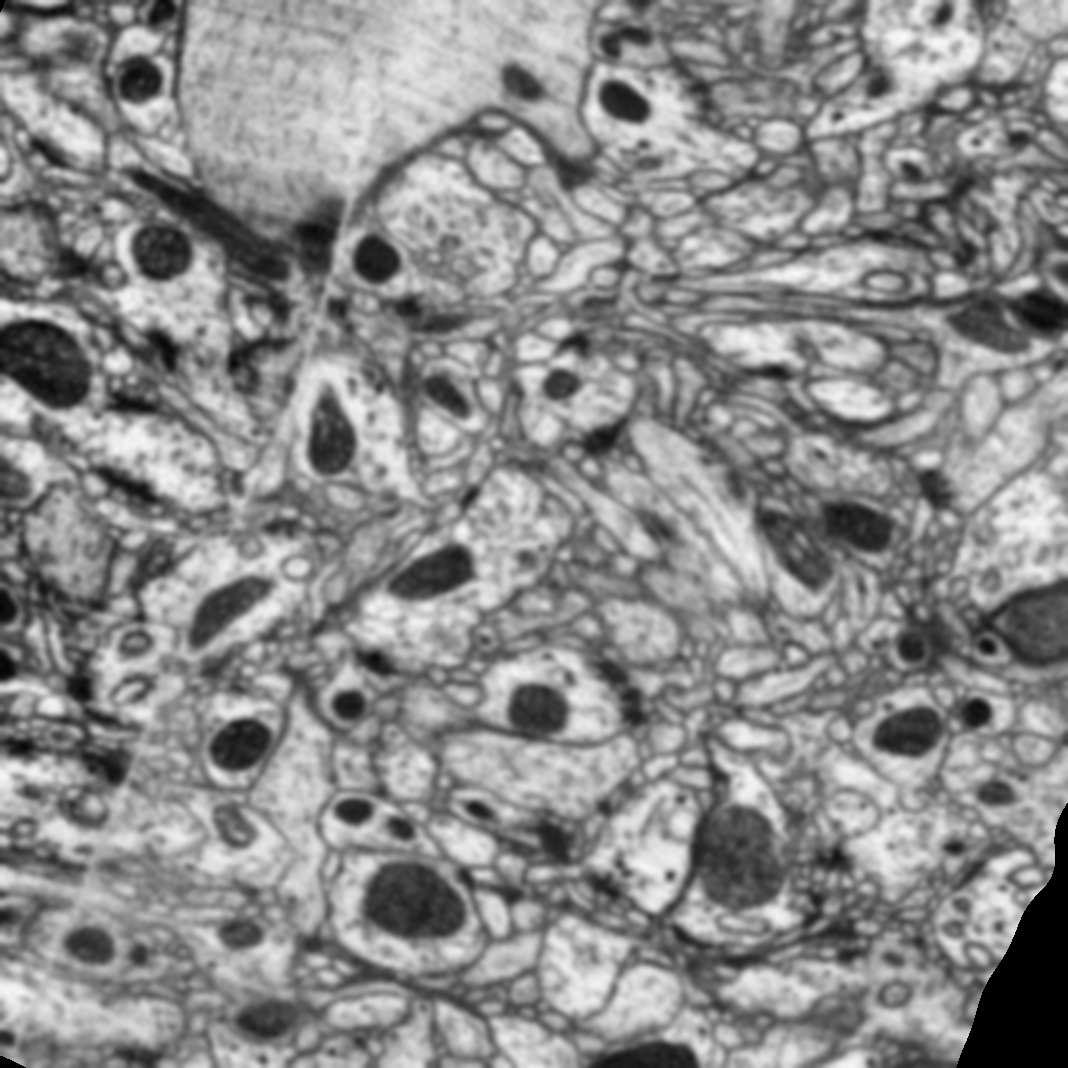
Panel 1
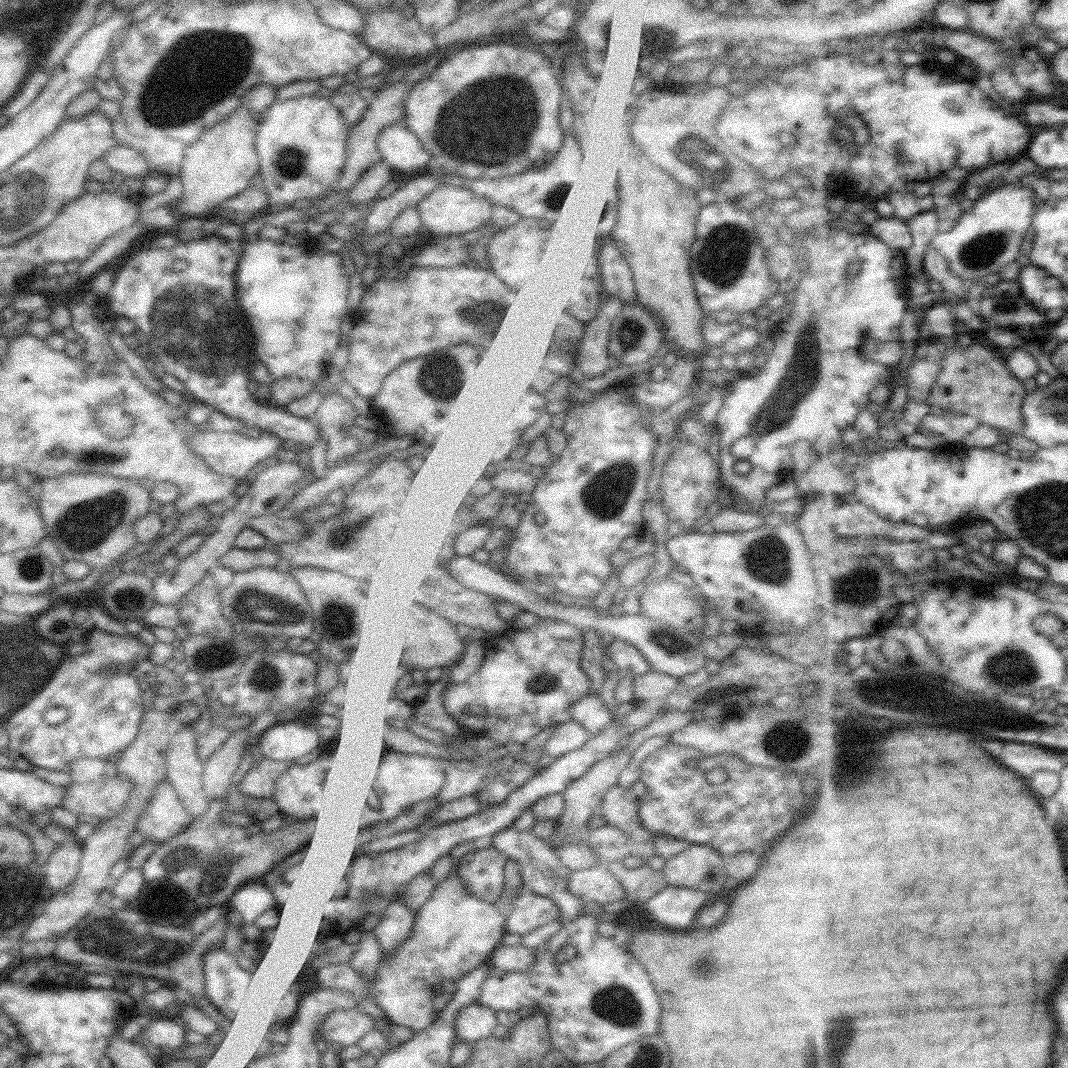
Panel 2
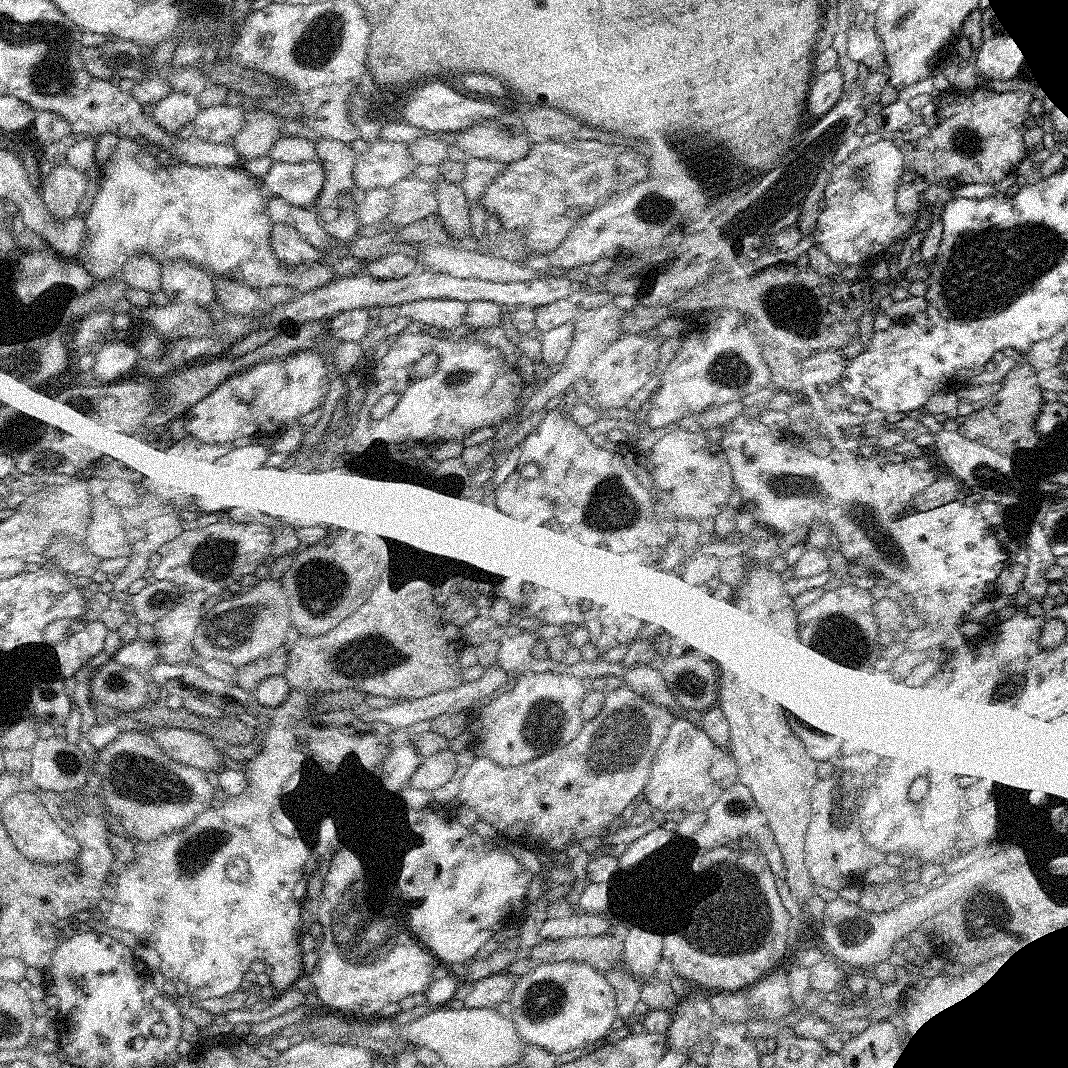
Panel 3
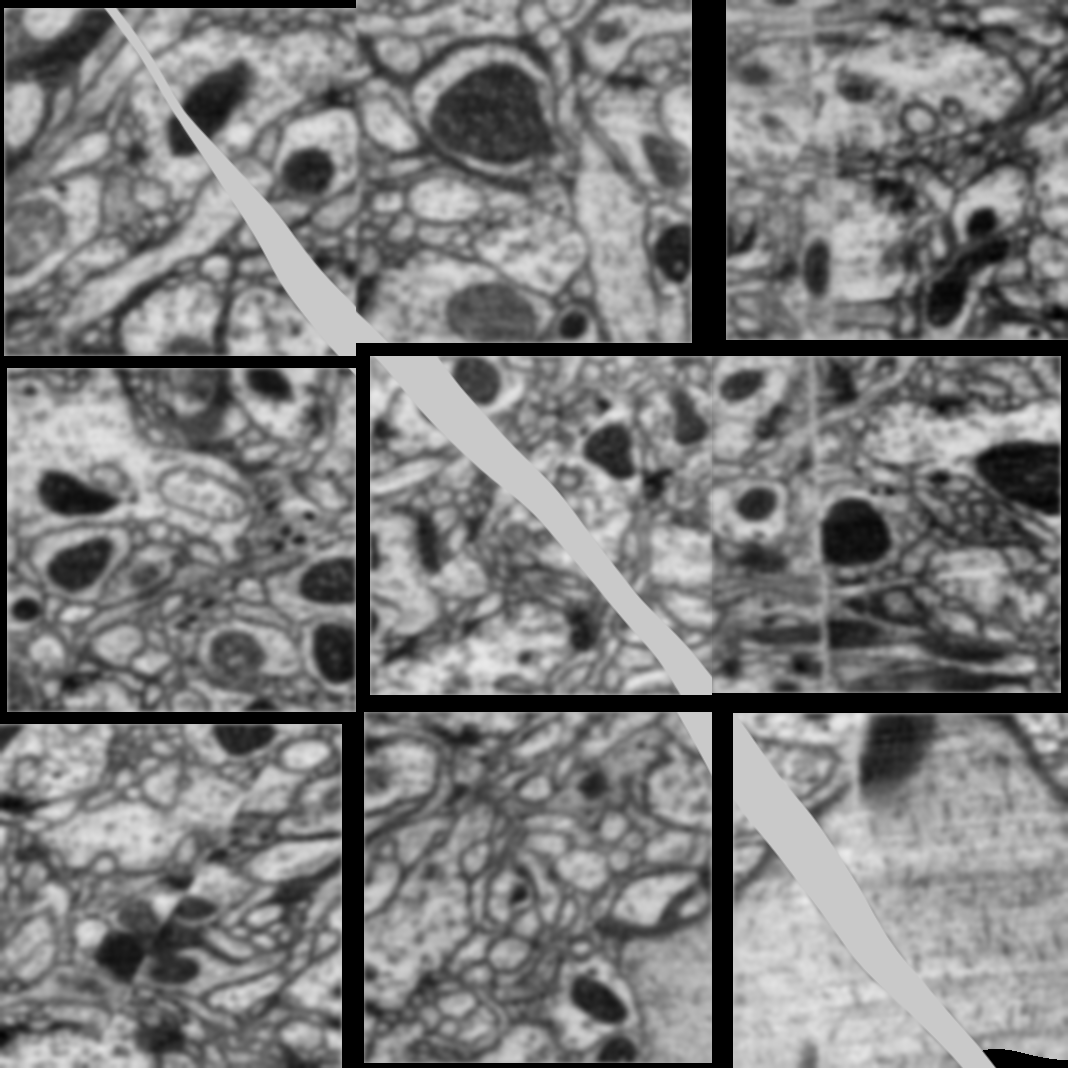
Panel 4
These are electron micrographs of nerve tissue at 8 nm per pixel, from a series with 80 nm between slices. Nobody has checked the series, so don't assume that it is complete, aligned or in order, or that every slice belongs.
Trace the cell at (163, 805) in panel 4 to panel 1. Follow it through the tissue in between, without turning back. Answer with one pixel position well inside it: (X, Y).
(982, 404)

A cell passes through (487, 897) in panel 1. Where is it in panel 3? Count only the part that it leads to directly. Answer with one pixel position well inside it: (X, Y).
(641, 951)

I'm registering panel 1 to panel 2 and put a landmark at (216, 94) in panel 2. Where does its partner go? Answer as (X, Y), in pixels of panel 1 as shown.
(626, 1058)

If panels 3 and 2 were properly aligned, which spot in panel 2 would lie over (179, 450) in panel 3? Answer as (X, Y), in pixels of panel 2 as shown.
(263, 787)

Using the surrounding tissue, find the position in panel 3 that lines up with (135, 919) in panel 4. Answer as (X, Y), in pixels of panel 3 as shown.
(42, 455)

